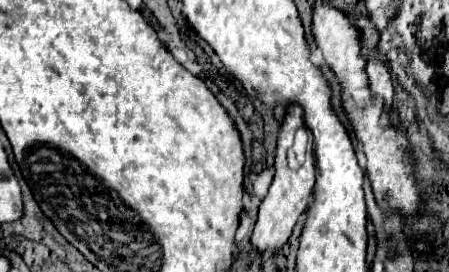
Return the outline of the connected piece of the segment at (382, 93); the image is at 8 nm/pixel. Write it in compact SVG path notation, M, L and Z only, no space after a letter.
M370 59L368 65L366 65L366 75L368 75L370 91L384 99L384 113L388 113L390 107L392 107L392 95L394 95L388 67L382 61Z

